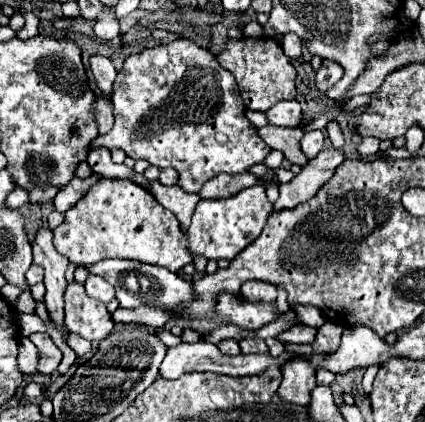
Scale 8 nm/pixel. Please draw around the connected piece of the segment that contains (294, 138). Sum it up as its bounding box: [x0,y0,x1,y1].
[256,125,308,167]

